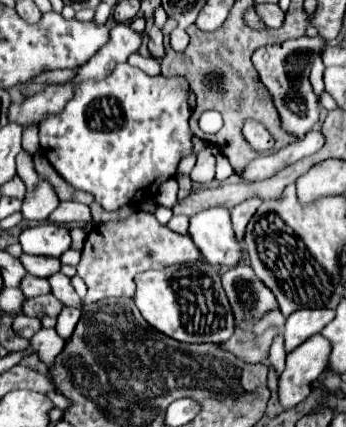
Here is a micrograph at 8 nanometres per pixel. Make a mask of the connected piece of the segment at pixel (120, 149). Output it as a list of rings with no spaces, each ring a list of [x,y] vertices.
[[[119,63],[101,81],[75,83],[75,95],[67,101],[65,109],[59,115],[43,117],[39,123],[41,147],[69,185],[93,193],[97,203],[107,211],[115,211],[131,201],[135,203],[143,191],[151,199],[163,181],[175,177],[181,157],[191,153],[193,133],[189,129],[191,107],[187,103],[187,89],[189,85],[183,77],[149,77],[129,63]]]

